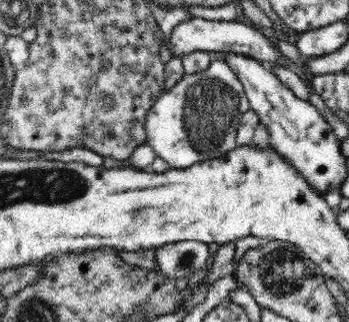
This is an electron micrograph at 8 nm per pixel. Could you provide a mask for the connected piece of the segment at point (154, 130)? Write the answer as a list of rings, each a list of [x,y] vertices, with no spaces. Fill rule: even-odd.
[[[213,61],[202,72],[185,74],[171,89],[156,98],[146,114],[144,132],[146,143],[152,147],[157,158],[164,160],[171,169],[186,169],[197,163],[214,160],[236,149],[236,136],[244,112],[250,103],[243,84],[225,61]]]

